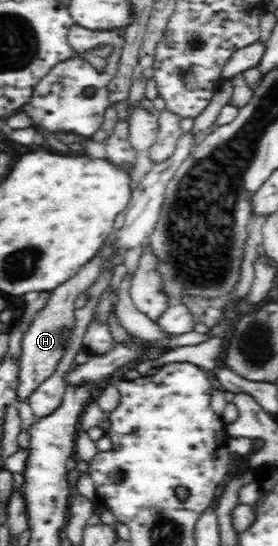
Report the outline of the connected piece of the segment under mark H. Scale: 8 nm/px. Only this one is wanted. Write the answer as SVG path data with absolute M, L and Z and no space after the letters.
M100 253L94 258L93 262L87 263L80 271L78 271L69 281L64 282L56 289L50 291L50 298L46 302L46 306L38 312L34 312L28 328L24 330L22 336L22 356L20 356L19 372L18 372L18 400L28 399L33 390L36 390L45 380L48 380L60 366L62 358L66 356L69 347L69 339L76 326L76 318L74 312L74 300L78 295L88 289L100 274L100 262L102 262Z

